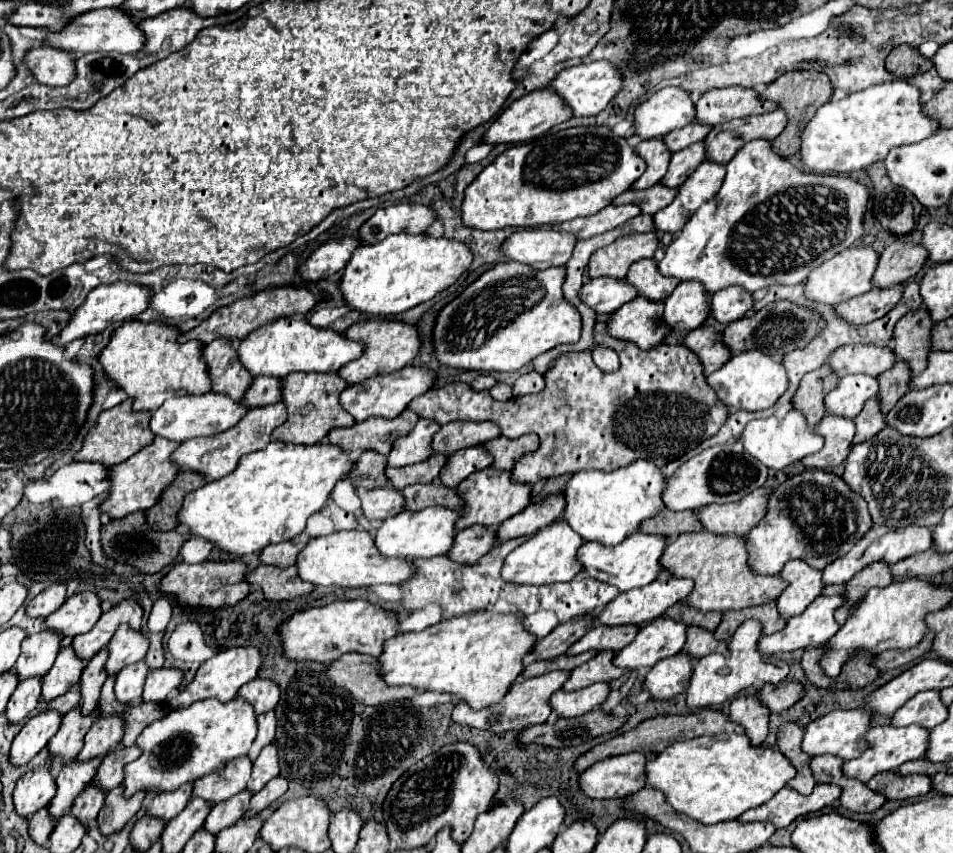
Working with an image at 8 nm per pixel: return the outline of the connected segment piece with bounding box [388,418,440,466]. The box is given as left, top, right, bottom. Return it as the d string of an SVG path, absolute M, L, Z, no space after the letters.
M420 418L416 428L408 436L398 438L398 442L394 442L394 448L388 454L388 466L408 466L430 458L428 456L428 450L432 454L430 442L438 430L440 430L438 422Z

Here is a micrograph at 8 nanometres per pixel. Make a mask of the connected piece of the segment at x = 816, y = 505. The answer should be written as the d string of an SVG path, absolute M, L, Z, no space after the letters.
M824 470L802 472L774 490L768 502L768 514L750 530L750 566L756 574L778 574L786 562L802 558L822 570L842 558L872 524L866 500L862 500L862 494L850 490L840 476Z

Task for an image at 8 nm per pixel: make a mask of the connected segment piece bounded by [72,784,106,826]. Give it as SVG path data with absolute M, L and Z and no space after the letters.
M86 784L86 790L82 790L82 794L78 794L78 800L72 806L72 814L88 826L98 816L104 798L106 798L104 790L96 790L94 784Z

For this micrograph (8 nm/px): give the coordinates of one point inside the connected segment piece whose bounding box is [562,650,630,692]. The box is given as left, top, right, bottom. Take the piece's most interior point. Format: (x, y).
(601, 668)

